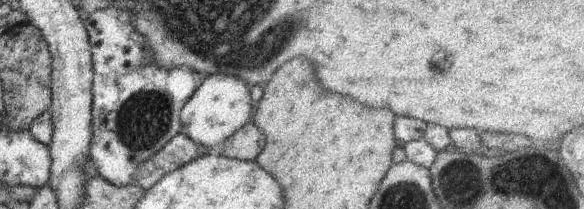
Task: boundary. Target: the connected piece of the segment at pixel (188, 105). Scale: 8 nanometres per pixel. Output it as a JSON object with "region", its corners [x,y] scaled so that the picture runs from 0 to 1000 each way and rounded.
{"region":[[[361,354],[354,364],[308,522],[308,598],[318,656],[358,718],[375,718],[408,617],[430,584],[432,474],[413,373]]]}

